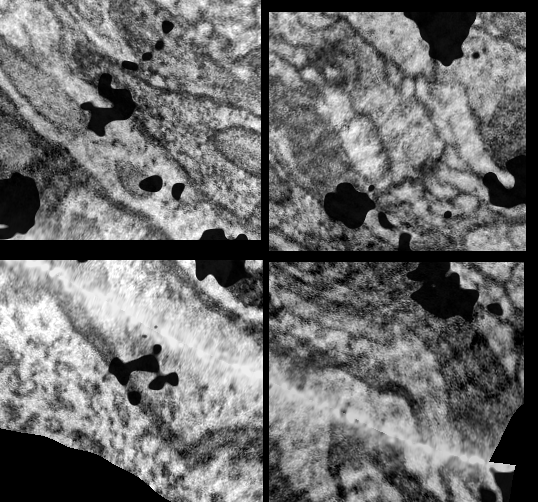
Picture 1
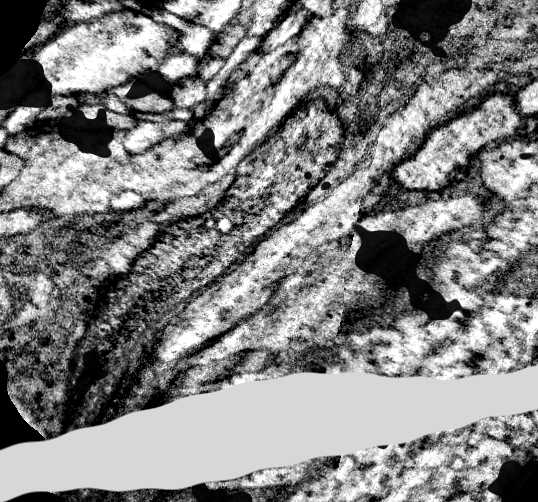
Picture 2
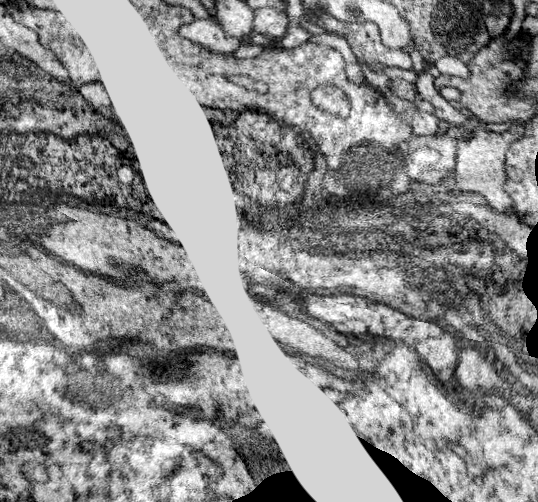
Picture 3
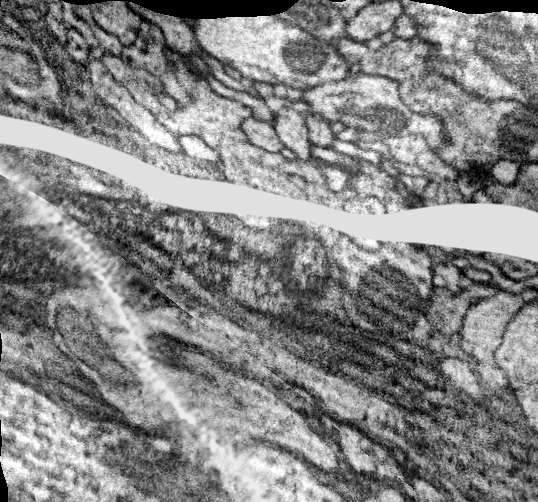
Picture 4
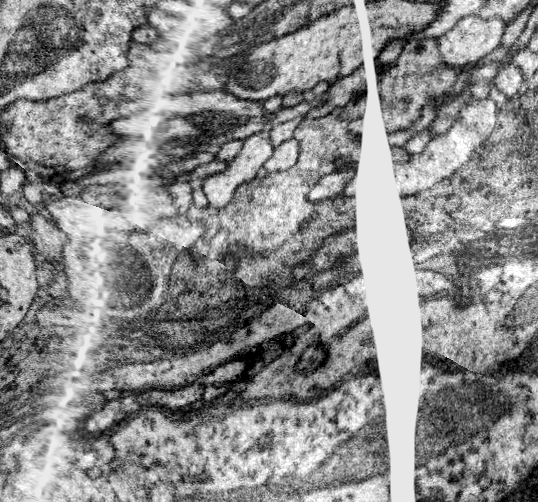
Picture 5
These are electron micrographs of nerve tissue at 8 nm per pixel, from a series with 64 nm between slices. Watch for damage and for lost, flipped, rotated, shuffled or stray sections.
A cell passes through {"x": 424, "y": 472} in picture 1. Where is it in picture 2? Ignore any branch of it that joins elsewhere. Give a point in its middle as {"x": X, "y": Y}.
{"x": 444, "y": 157}

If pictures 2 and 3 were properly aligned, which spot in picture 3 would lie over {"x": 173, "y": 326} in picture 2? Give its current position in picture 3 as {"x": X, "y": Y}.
{"x": 47, "y": 218}

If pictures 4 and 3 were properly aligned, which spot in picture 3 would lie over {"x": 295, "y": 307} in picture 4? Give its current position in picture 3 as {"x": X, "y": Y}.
{"x": 272, "y": 186}

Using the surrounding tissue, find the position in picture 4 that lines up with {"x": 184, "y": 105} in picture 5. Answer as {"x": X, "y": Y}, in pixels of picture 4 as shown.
{"x": 362, "y": 89}

